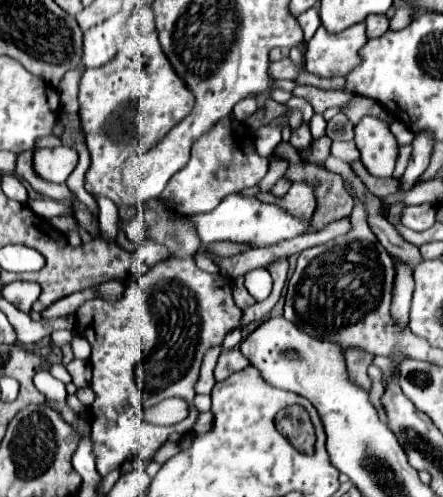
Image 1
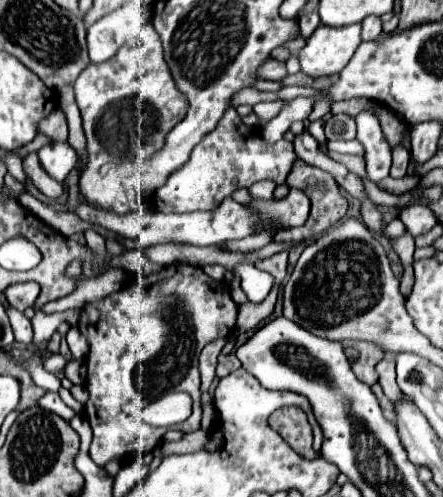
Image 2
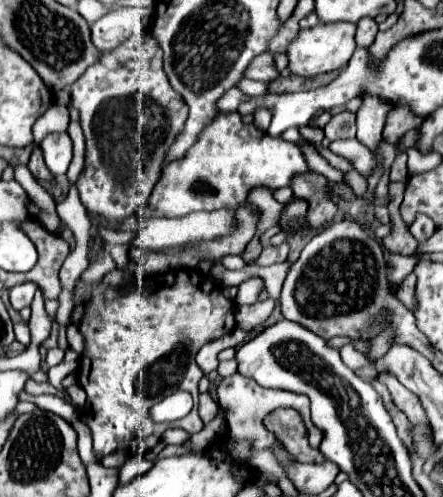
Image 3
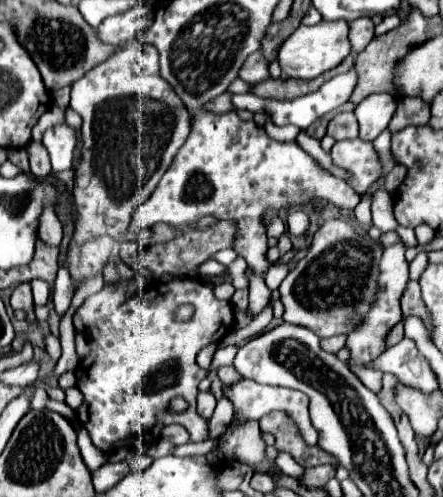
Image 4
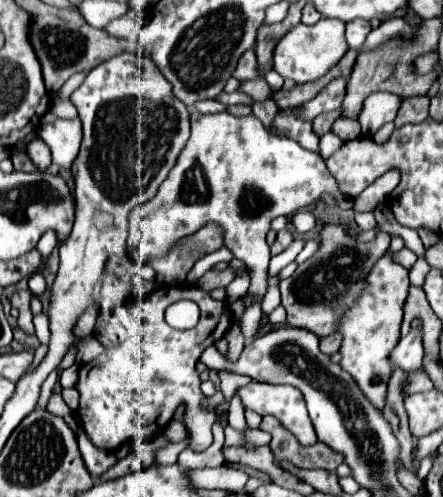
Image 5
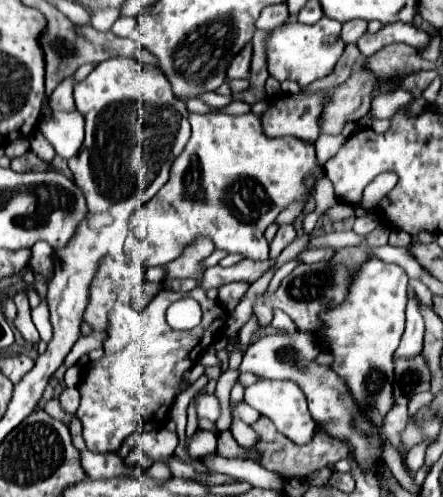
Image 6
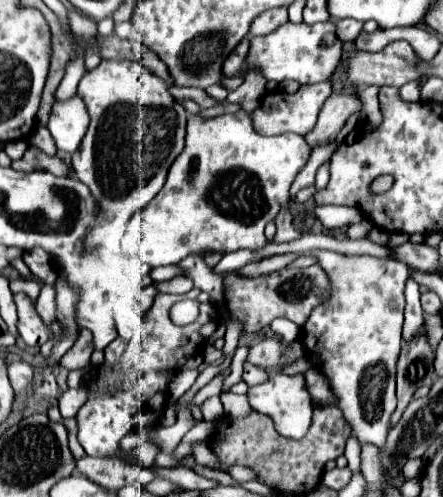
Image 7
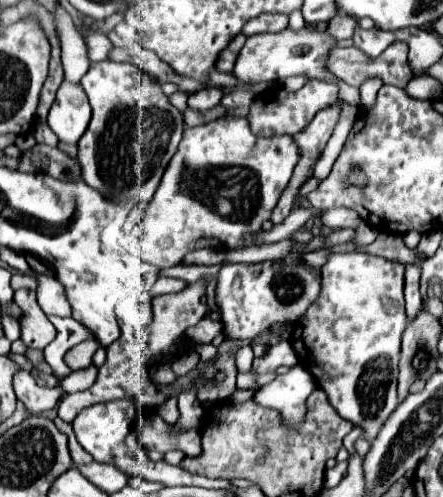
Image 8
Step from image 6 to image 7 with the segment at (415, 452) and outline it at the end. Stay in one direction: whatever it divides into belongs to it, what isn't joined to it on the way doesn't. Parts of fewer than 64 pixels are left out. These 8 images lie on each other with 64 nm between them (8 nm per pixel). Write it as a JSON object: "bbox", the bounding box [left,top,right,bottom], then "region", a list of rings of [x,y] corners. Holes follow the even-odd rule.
{"bbox":[404,460,424,480],"region":[[[408,460],[408,464],[404,466],[404,478],[406,480],[410,480],[410,478],[416,478],[416,476],[420,476],[420,472],[422,472],[422,466],[424,466],[424,462],[422,460]]]}

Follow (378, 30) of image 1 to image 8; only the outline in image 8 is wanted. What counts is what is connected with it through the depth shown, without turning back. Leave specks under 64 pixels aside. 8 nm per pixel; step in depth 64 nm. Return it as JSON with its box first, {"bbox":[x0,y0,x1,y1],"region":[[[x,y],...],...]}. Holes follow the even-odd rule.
{"bbox":[328,14,356,40],"region":[[[338,14],[334,16],[330,22],[328,22],[328,34],[334,38],[334,40],[346,40],[346,38],[352,38],[354,34],[354,28],[356,28],[356,20],[346,16],[346,14]]]}

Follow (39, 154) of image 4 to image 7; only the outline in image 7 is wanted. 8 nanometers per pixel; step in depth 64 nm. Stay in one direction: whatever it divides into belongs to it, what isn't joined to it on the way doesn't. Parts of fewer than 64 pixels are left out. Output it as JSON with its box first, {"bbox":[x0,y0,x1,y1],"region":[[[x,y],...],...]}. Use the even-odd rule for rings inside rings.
{"bbox":[30,126,56,156],"region":[[[38,126],[38,128],[34,130],[34,134],[30,136],[30,144],[34,144],[36,148],[40,148],[40,150],[48,152],[50,156],[52,156],[52,154],[56,154],[54,138],[52,138],[52,134],[48,132],[48,128],[46,128],[46,126]]]}

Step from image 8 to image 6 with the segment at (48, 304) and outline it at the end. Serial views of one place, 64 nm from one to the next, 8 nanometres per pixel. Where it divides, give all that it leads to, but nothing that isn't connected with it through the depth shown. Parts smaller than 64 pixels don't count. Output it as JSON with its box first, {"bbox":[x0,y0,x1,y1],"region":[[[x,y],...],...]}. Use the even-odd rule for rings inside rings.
{"bbox":[32,300,52,342],"region":[[[42,300],[40,306],[32,310],[32,320],[34,320],[34,324],[36,324],[38,332],[40,332],[40,338],[44,342],[50,342],[50,338],[52,338],[52,324],[50,324],[50,310],[48,310],[46,300]]]}

